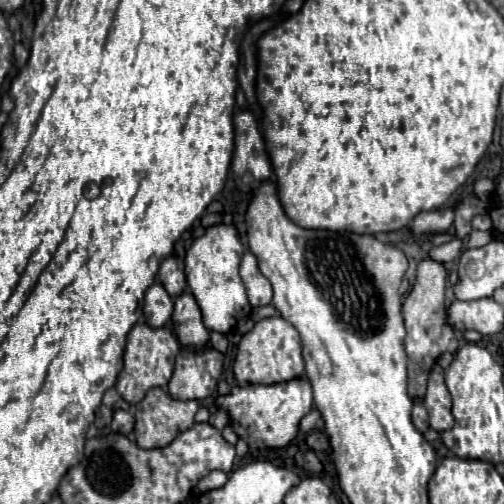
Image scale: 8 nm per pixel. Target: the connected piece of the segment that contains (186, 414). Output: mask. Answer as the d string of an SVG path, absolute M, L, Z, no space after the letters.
M152 388L146 398L136 406L134 436L140 448L164 448L180 432L186 432L194 426L194 414L198 412L196 400L172 400L166 390Z

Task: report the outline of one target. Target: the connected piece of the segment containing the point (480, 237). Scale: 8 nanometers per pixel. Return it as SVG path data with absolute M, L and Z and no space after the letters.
M473 230L468 239L467 246L468 248L477 248L480 246L485 246L490 242L494 237L494 233L490 231L478 231L478 230Z

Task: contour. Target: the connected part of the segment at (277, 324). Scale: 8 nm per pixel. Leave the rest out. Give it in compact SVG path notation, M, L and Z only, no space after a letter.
M272 316L256 322L256 326L242 336L234 362L234 378L242 384L276 384L300 378L304 374L304 358L300 336L296 328L282 316Z

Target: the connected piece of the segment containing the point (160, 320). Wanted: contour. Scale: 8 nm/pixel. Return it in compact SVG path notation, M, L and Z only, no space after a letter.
M154 282L146 290L144 306L142 306L144 318L148 320L150 328L162 328L170 320L172 310L174 310L172 298L168 296L168 292L164 290L164 286L160 282Z

